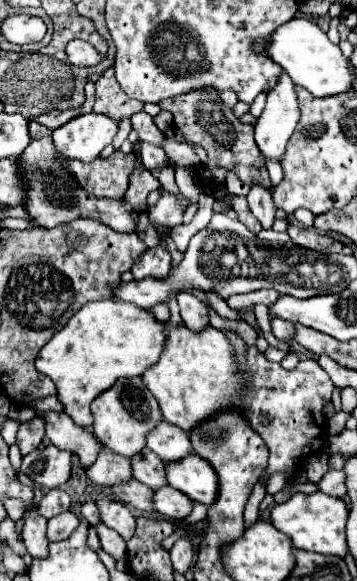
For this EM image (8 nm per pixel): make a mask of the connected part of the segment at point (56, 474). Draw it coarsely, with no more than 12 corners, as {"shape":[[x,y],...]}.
{"shape":[[50,444],[24,456],[20,470],[52,490],[70,478],[70,452]]}

